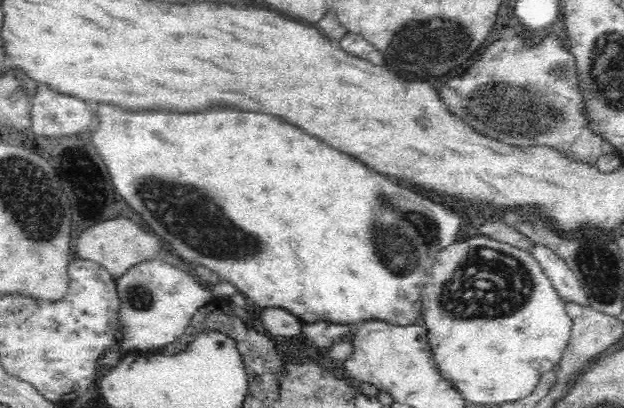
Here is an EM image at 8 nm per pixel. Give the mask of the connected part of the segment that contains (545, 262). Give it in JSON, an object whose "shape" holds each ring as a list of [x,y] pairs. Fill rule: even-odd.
{"shape":[[[535,243],[529,251],[539,261],[541,268],[563,301],[574,302],[581,306],[589,305],[588,296],[577,275],[562,257],[541,243]]]}

